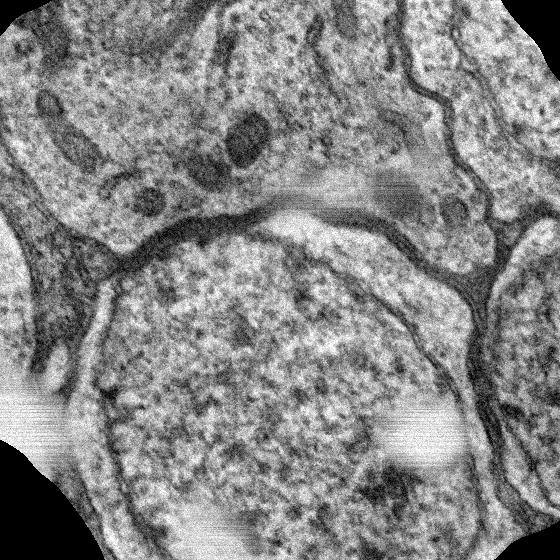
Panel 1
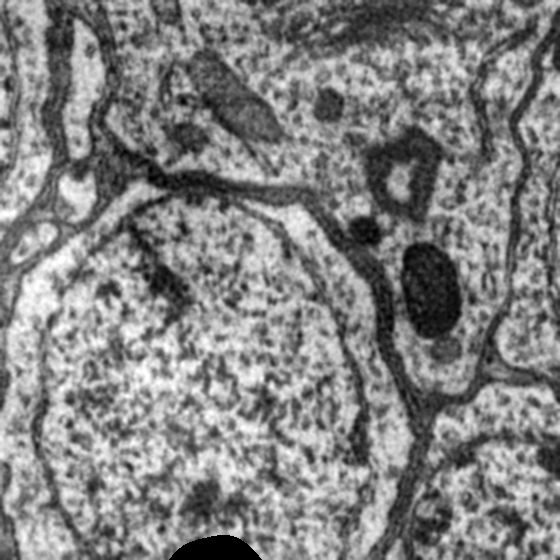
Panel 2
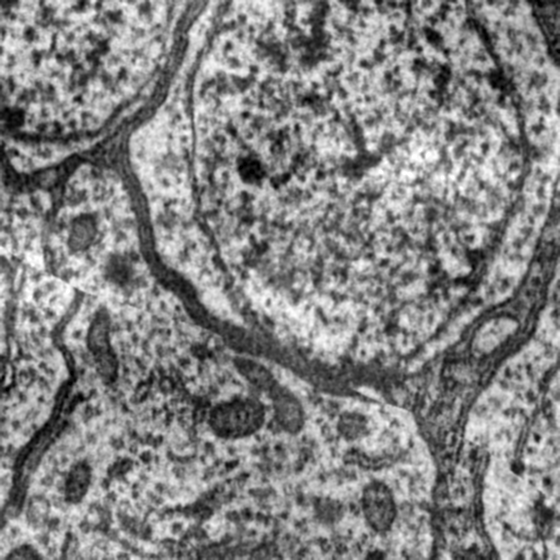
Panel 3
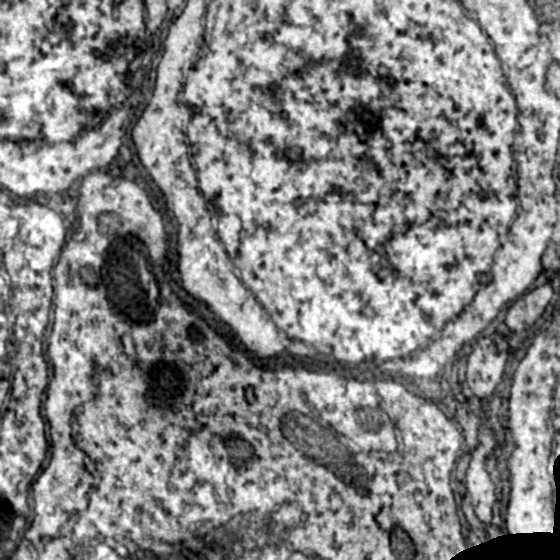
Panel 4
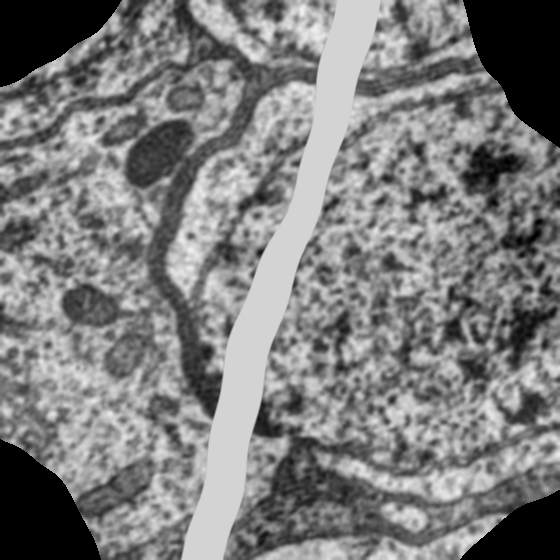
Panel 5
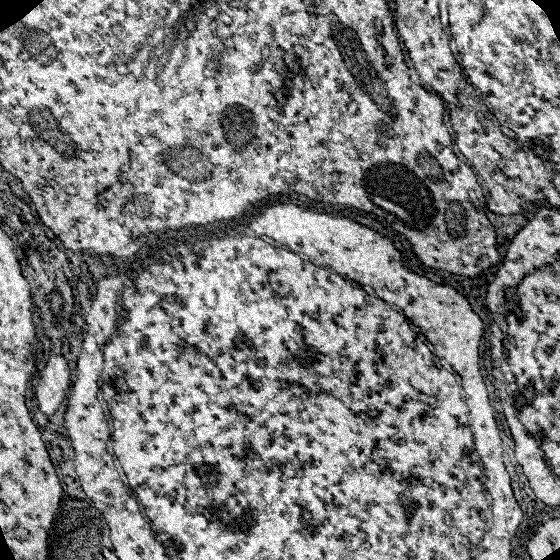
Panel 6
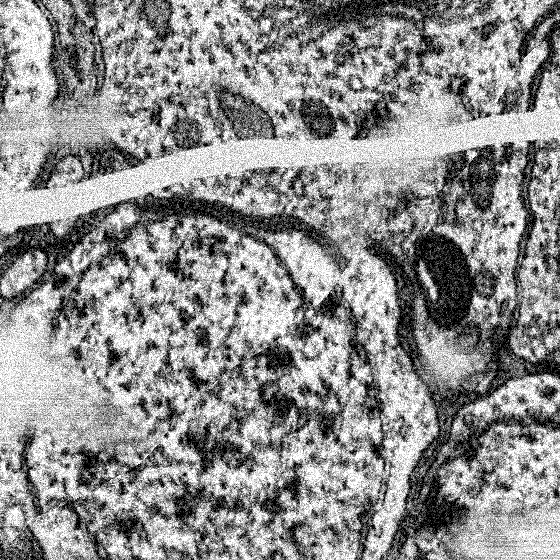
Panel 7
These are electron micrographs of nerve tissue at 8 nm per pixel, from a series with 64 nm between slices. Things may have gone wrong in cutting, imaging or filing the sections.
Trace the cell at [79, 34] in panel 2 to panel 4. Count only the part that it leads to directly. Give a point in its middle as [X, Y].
[480, 488]

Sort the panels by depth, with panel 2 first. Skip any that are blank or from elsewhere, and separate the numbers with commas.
2, 4, 7, 6, 5, 1, 3

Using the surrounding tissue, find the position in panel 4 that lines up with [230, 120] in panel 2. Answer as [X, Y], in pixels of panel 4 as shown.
[336, 438]

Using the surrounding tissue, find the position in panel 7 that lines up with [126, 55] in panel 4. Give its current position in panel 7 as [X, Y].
[439, 515]

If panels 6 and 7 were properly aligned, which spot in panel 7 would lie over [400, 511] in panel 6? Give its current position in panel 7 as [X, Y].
[266, 551]

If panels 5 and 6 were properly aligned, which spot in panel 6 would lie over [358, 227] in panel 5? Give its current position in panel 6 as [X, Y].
[339, 361]

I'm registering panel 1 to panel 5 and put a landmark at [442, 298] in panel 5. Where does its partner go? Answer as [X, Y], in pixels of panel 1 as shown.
[268, 443]

